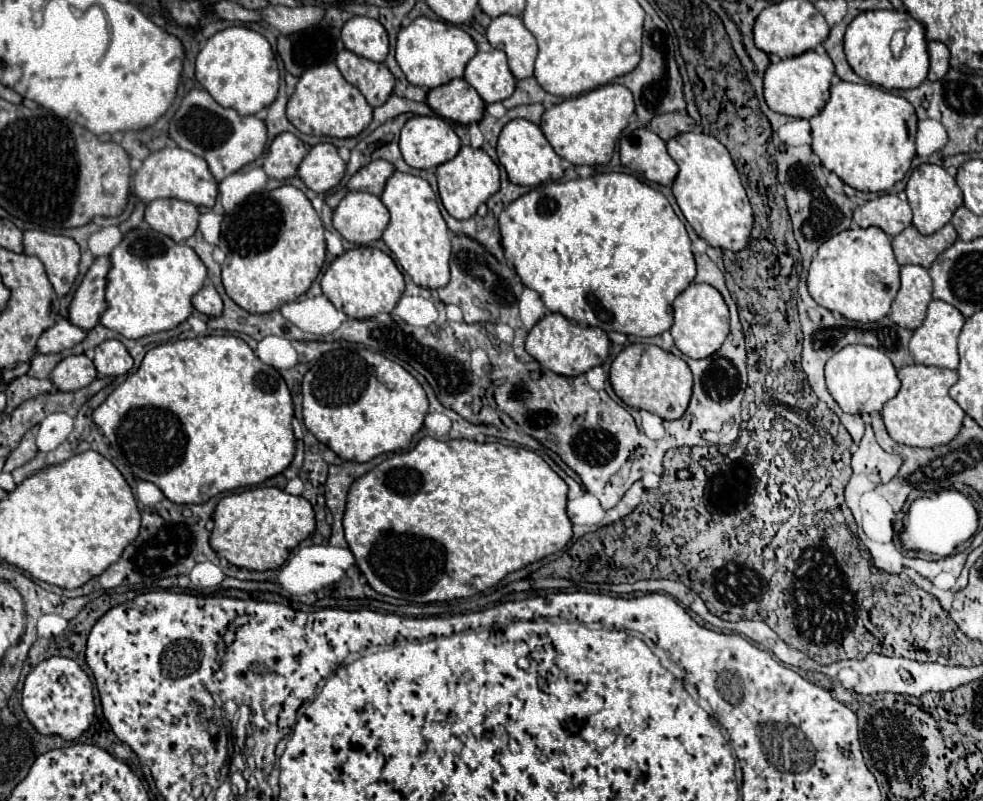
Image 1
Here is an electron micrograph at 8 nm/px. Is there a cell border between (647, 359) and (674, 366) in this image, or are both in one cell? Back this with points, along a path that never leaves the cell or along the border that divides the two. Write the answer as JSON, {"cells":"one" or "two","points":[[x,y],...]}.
{"cells":"one","points":[[650,369],[671,362]]}

